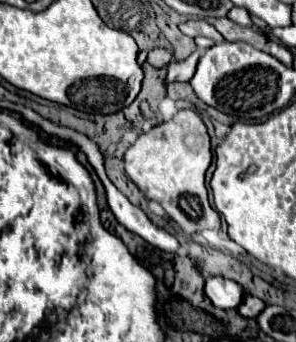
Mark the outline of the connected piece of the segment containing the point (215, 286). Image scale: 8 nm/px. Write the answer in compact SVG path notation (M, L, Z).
M207 277L203 291L207 299L219 309L237 309L243 299L241 285L223 277Z

